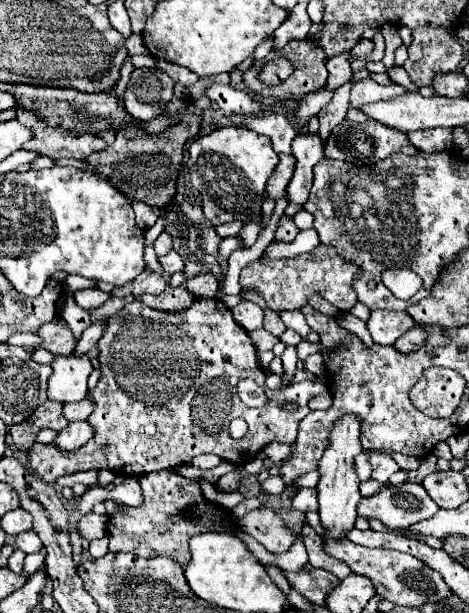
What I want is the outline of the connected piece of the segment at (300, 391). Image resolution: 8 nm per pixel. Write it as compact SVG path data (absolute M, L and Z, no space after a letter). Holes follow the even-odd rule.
M201 297L183 313L163 313L143 305L141 301L133 301L109 319L109 327L97 345L101 351L99 363L103 375L97 387L91 391L97 407L87 419L91 425L95 425L95 437L75 451L59 451L53 443L43 445L35 441L27 455L35 475L45 483L53 483L57 477L67 473L89 469L109 469L117 475L141 477L151 471L189 465L191 459L201 453L219 455L223 461L233 465L245 465L255 459L257 453L271 441L295 443L299 421L309 413L309 399L327 391L327 383L323 379L307 379L291 383L283 391L267 391L267 407L245 407L237 397L237 381L241 377L251 377L257 383L265 383L267 375L259 365L257 349L251 343L247 331L235 323L231 311L219 299ZM281 401L297 401L299 409L295 413L287 413L279 407ZM235 417L241 417L249 423L247 435L239 441L229 437L229 421Z

